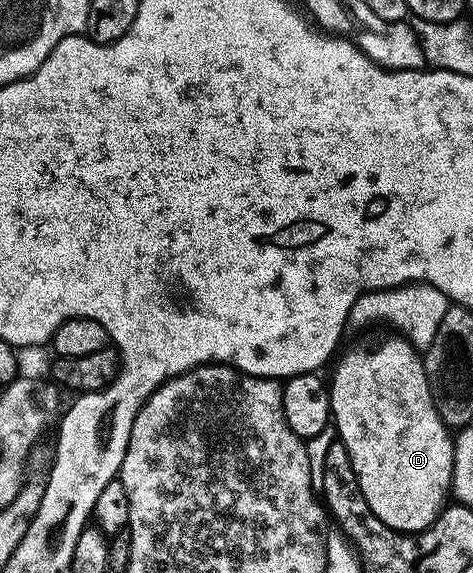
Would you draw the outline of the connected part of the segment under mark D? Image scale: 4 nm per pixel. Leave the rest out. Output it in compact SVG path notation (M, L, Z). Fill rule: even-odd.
M400 335L389 336L393 337L383 338L370 349L365 345L357 345L336 358L337 366L335 361L332 366L333 377L329 381L329 412L335 429L337 425L336 436L347 447L351 467L371 511L375 511L375 515L383 519L387 527L396 529L398 533L420 535L428 525L435 523L450 500L454 438L433 402L425 362L418 346Z

